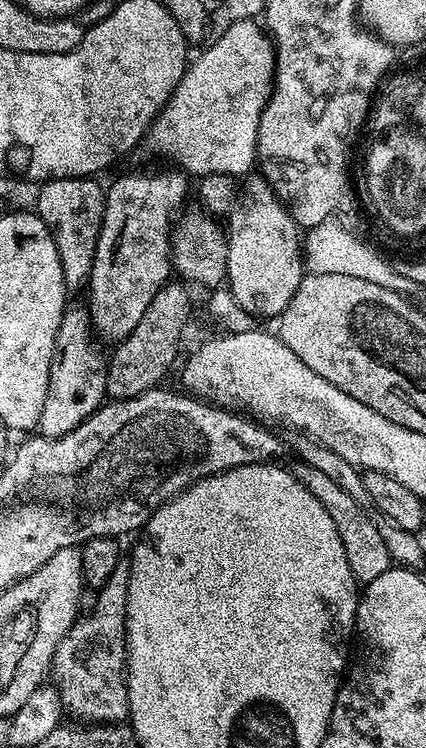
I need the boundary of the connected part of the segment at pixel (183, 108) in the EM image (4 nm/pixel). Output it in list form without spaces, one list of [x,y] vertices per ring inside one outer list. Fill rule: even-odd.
[[[250,19],[234,22],[201,52],[204,53],[185,67],[184,77],[172,91],[172,96],[160,115],[153,120],[150,129],[152,148],[158,155],[173,160],[176,163],[173,165],[189,177],[203,178],[224,174],[240,178],[251,173],[258,160],[258,126],[262,110],[272,96],[276,75],[276,50],[267,31],[255,19]]]

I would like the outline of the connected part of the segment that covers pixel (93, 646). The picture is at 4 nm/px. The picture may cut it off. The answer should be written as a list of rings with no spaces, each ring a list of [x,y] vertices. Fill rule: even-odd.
[[[120,563],[106,578],[106,582],[95,593],[96,609],[83,618],[77,619],[70,626],[66,638],[58,642],[58,650],[54,650],[50,680],[60,695],[63,711],[69,716],[77,716],[77,721],[93,724],[118,724],[128,720],[128,682],[126,679],[126,661],[128,647],[126,646],[126,594],[130,586],[128,564]]]

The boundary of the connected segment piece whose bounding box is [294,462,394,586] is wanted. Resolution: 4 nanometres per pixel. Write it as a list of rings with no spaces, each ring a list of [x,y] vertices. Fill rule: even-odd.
[[[303,462],[297,465],[297,468],[294,468],[295,476],[308,487],[314,498],[318,498],[318,502],[322,502],[322,506],[326,506],[326,514],[334,518],[334,526],[338,526],[338,538],[342,538],[342,550],[346,550],[346,562],[350,562],[350,570],[357,585],[369,584],[374,582],[374,578],[386,574],[386,570],[393,567],[394,563],[389,550],[386,550],[386,543],[382,542],[378,528],[365,519],[364,513],[353,503],[350,494],[346,494],[342,486],[337,486],[330,478],[326,478],[322,470],[314,470]]]

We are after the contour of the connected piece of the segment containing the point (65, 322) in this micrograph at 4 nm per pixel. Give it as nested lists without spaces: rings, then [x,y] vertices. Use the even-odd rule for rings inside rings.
[[[65,307],[56,339],[56,349],[52,355],[46,402],[42,402],[39,435],[53,440],[70,434],[105,403],[108,365],[105,353],[100,353],[99,346],[101,347],[94,335],[92,317],[89,316],[87,307]]]

